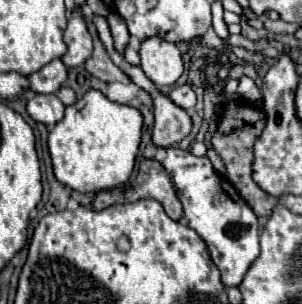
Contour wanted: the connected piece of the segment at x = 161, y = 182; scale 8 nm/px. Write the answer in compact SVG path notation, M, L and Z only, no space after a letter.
M143 159L139 163L137 179L133 179L131 185L125 187L121 193L123 193L121 203L131 203L137 199L153 197L165 207L165 213L173 221L179 221L183 217L183 207L181 207L181 201L175 197L171 179L165 173L163 165L155 159Z

